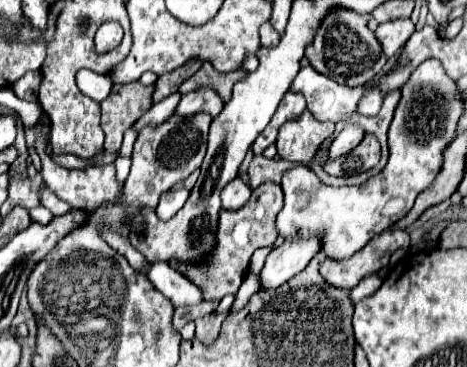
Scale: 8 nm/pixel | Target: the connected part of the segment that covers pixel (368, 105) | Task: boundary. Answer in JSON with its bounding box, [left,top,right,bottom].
[357,91,383,115]

